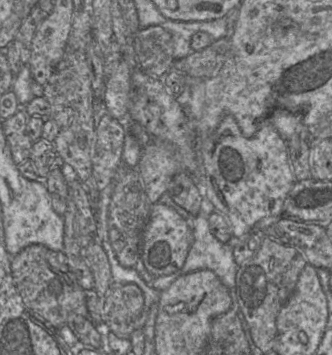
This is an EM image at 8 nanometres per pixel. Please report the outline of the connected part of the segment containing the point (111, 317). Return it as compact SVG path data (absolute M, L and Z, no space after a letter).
M135 284L112 287L103 299L102 322L120 339L130 339L134 323L145 307L145 297Z

